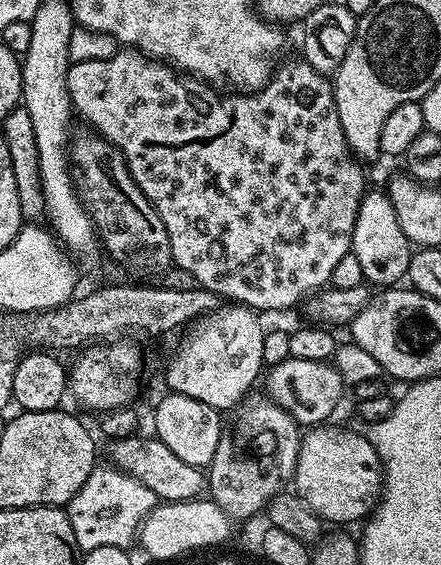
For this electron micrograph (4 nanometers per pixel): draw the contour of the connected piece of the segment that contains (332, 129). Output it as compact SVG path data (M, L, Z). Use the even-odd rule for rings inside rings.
M123 47L118 51L120 53L115 53L104 61L76 60L67 70L67 90L74 112L78 116L80 113L91 124L88 126L94 132L113 142L122 151L137 187L141 187L145 199L149 199L157 215L161 215L161 223L165 223L172 262L189 271L200 283L200 289L208 289L220 299L245 305L256 311L291 309L295 304L296 308L305 298L324 288L330 282L337 262L345 259L345 255L351 252L357 211L363 202L363 194L369 189L366 179L363 178L364 166L359 158L352 154L345 139L345 131L341 131L341 119L337 115L332 82L324 74L317 72L307 60L298 59L299 61L285 62L280 69L278 66L262 89L231 91L228 97L222 97L215 90L218 88L212 87L208 82L191 75L180 75L171 65L158 59L149 59L146 53L137 49Z

